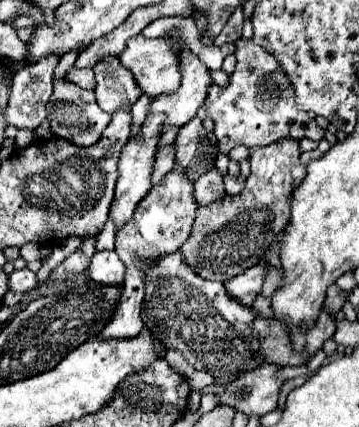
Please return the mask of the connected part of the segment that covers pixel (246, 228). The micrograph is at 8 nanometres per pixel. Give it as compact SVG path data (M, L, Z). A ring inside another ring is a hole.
M278 139L270 145L250 147L250 175L244 191L198 207L192 233L180 247L186 263L190 263L198 275L222 283L256 265L286 229L292 191L304 177L306 165L300 163L300 143L296 139Z

